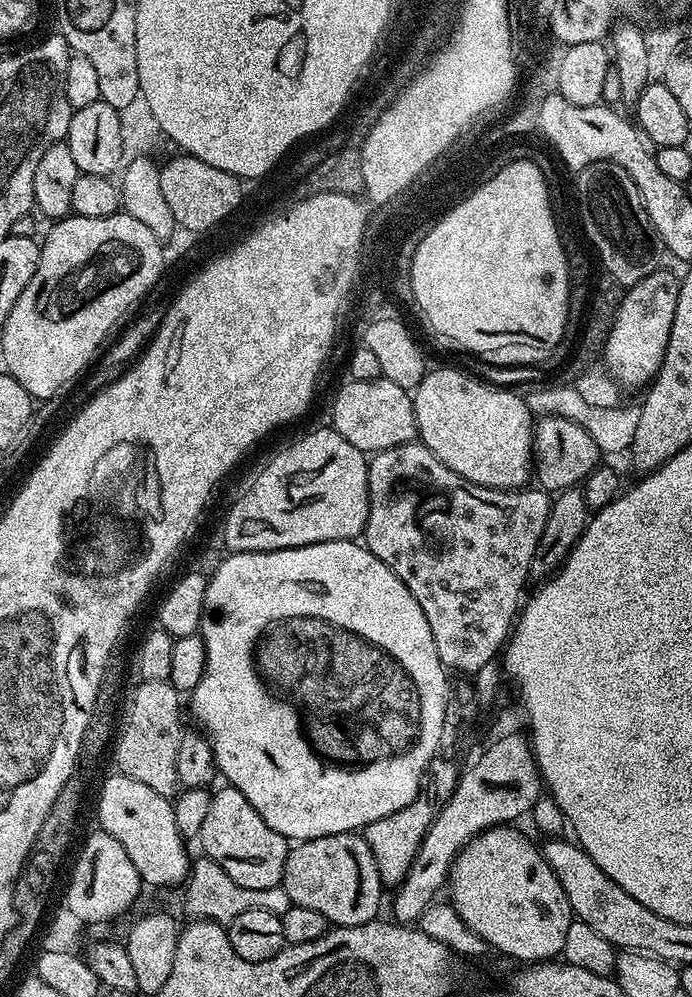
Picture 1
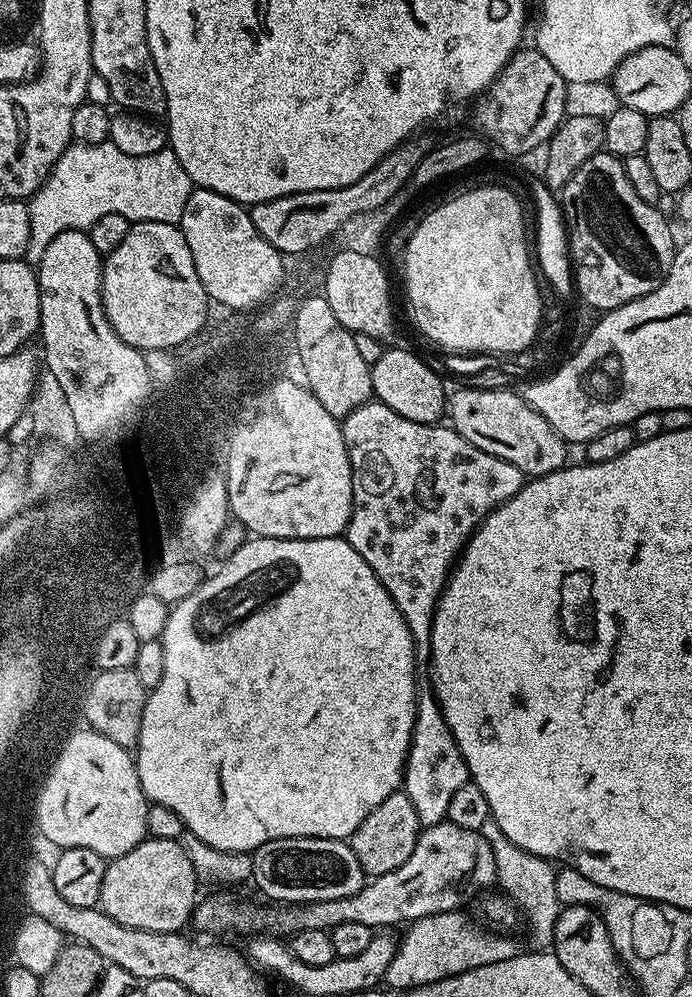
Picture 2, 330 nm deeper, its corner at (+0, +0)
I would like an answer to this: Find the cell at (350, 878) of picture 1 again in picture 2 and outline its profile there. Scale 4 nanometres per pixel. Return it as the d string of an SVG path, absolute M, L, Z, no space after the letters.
M403 790L390 794L390 798L382 802L382 806L370 810L362 826L358 826L358 830L354 830L350 838L352 849L365 877L381 876L398 870L398 866L402 866L402 862L406 862L406 858L414 854L414 846L418 842L421 831L422 825L414 810L414 802L410 802L410 798Z

